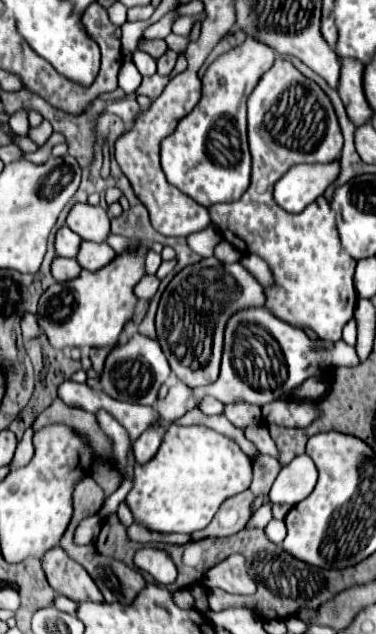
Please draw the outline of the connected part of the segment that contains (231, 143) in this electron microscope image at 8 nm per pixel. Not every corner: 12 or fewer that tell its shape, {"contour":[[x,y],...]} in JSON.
{"contour":[[246,38],[162,140],[166,180],[202,206],[250,186],[246,100],[274,50]]}

